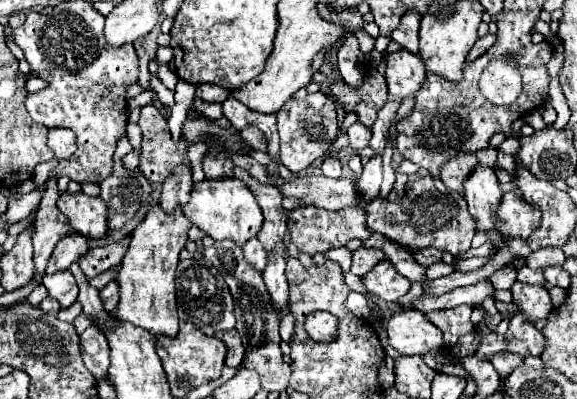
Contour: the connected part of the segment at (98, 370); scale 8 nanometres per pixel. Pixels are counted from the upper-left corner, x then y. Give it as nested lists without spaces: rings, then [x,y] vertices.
[[[88,327],[82,335],[80,335],[80,351],[82,351],[82,359],[86,369],[94,375],[96,381],[100,381],[110,365],[110,349],[108,349],[108,341],[106,337],[96,329],[96,327]]]

